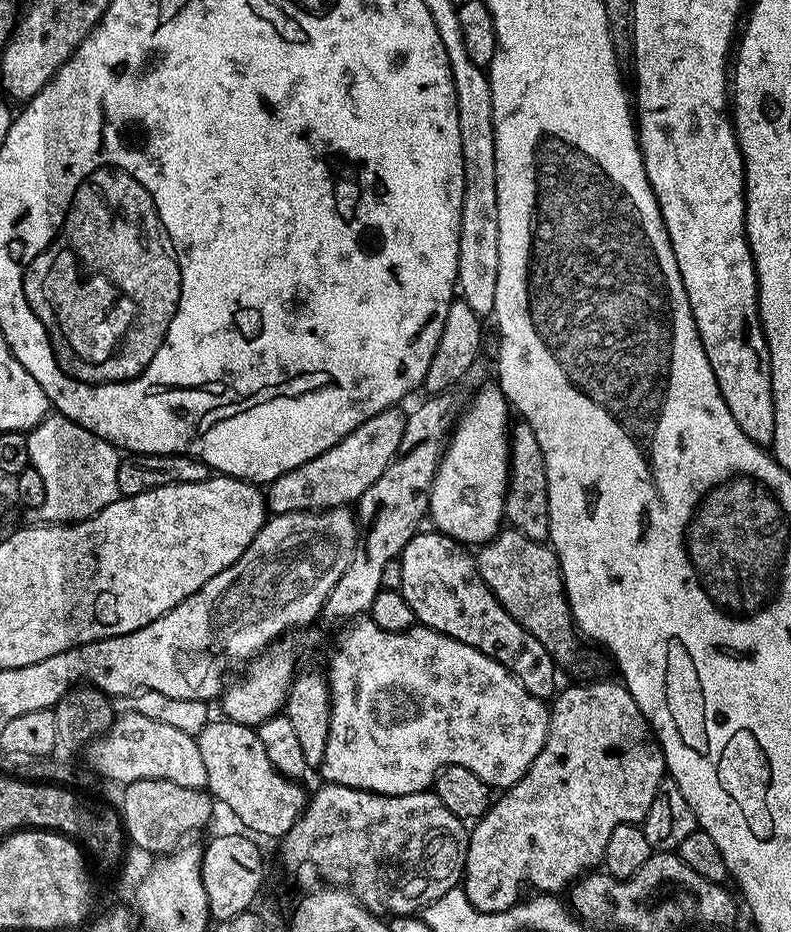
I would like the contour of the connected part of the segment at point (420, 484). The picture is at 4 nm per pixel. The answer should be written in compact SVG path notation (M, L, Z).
M449 390L424 399L428 400L422 401L412 413L407 413L404 441L400 443L399 455L382 474L382 478L378 478L378 482L374 482L370 490L360 495L359 519L372 520L372 525L368 528L368 537L365 540L363 537L362 547L353 555L346 574L338 578L328 601L324 603L323 615L363 617L382 590L380 584L386 564L399 557L421 527L420 519L429 515L428 497L432 480L436 476L436 469L440 467L445 445L453 430L454 421L462 412L466 397L460 390Z

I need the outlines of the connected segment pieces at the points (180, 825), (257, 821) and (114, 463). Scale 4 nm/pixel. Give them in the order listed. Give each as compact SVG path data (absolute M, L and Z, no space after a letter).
M136 780L123 785L124 797L118 811L123 835L133 840L144 852L168 854L187 832L200 828L212 816L214 800L207 791L178 786L173 780Z
M209 719L196 736L196 745L206 766L207 791L219 803L221 800L249 828L249 833L257 832L252 833L257 837L283 838L304 813L309 793L304 793L303 783L288 779L270 762L255 727L240 724L237 720L219 719Z
M50 414L27 433L31 467L44 476L48 503L39 509L39 519L53 524L71 524L96 516L106 506L121 499L118 490L118 466L122 456L105 440L86 431L65 416Z

